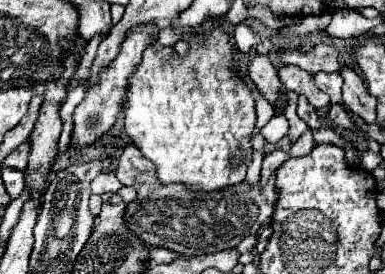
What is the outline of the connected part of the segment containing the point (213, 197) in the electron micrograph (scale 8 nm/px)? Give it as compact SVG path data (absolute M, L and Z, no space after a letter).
M133 143L119 157L115 173L124 186L137 189L137 199L127 205L127 227L147 245L163 247L179 255L209 255L237 247L241 239L255 235L271 219L279 199L275 173L271 173L267 183L251 185L241 181L217 191L191 191L181 183L163 185L155 175L155 165Z

